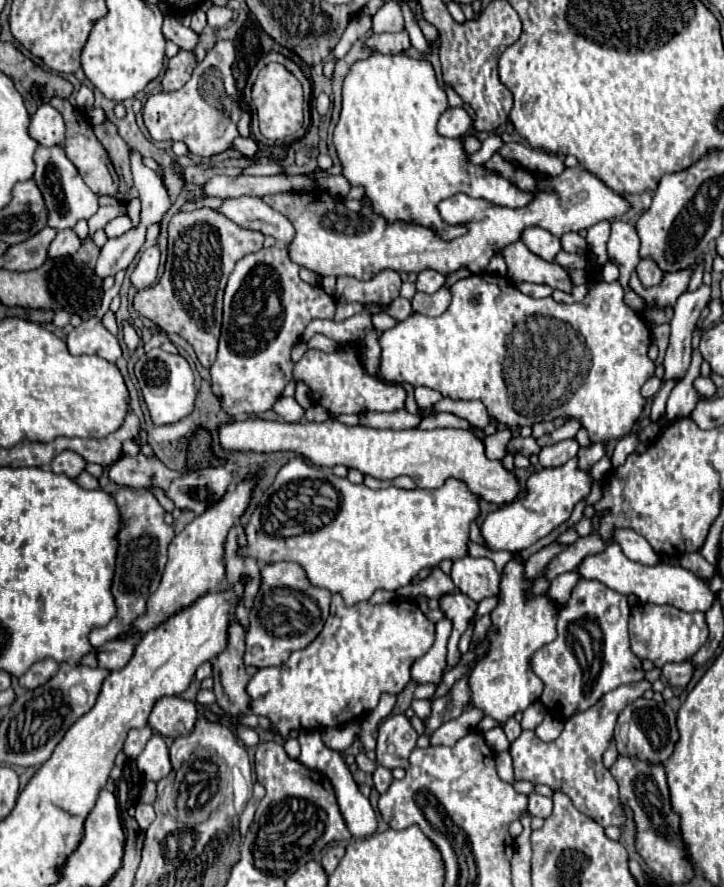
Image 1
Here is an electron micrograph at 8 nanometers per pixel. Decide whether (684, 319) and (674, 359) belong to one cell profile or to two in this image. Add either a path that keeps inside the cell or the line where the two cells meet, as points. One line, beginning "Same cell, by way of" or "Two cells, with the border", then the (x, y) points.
Same cell, by way of (676, 340)

